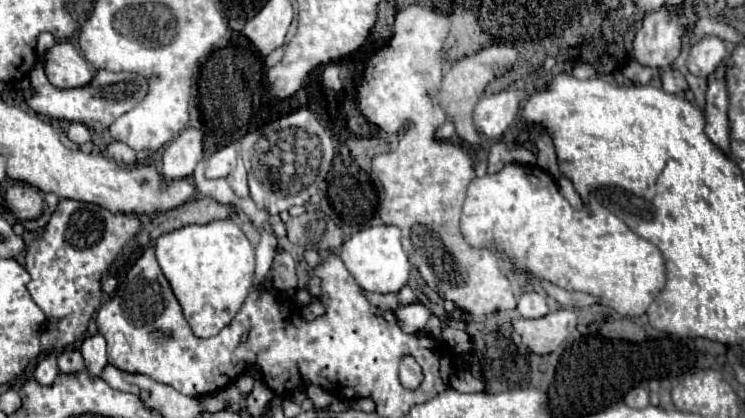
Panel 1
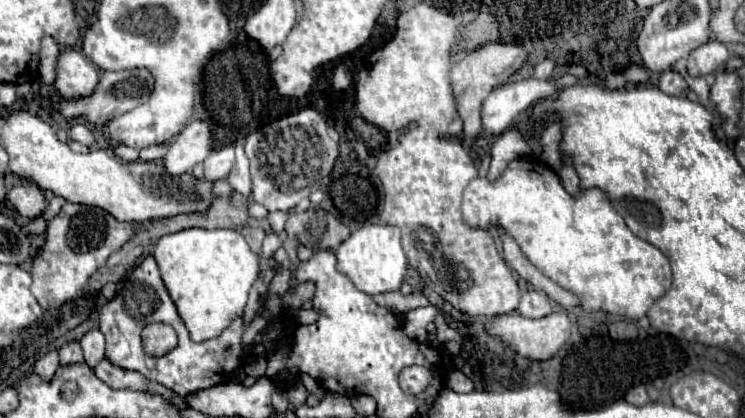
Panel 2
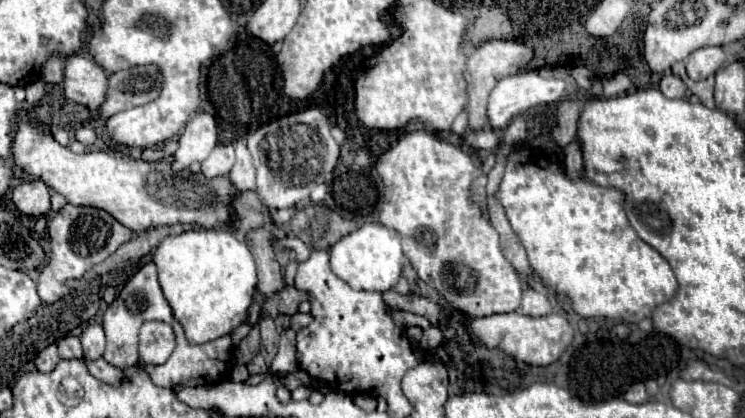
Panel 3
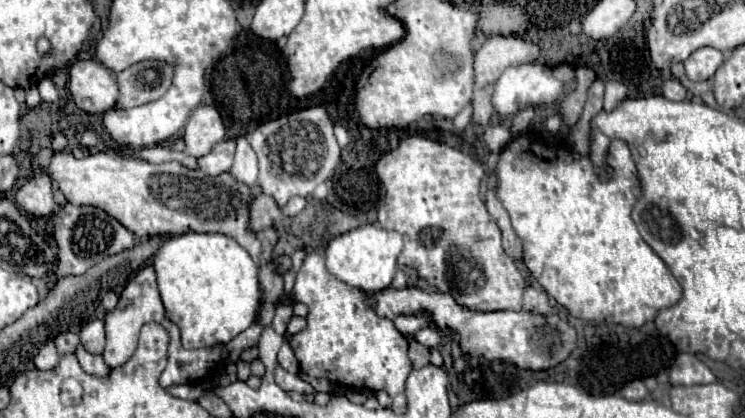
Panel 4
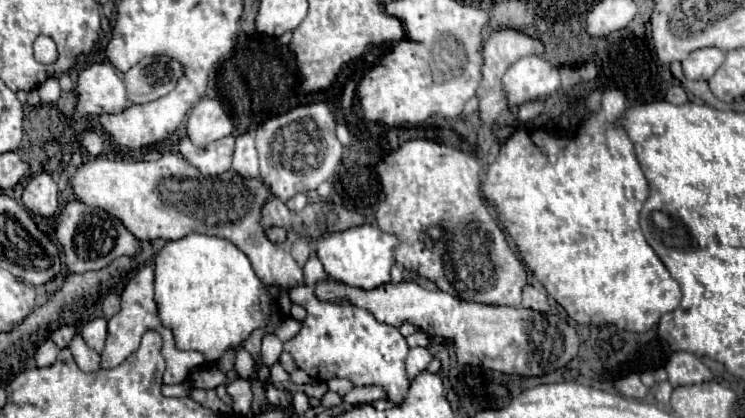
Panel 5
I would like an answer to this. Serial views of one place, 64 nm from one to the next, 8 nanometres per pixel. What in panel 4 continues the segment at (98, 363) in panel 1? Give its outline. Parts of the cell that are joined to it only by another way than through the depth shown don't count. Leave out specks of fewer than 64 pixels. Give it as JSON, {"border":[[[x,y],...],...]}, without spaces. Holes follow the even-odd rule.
{"border":[[[94,320],[86,324],[80,332],[80,342],[90,350],[92,354],[102,354],[104,352],[104,322]]]}

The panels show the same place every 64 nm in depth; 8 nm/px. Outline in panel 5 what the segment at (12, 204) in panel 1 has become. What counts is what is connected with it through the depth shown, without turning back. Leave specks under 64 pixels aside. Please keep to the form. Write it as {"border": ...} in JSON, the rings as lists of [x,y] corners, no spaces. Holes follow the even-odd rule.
{"border":[[[46,172],[32,176],[24,188],[22,204],[38,216],[54,216],[58,210],[58,184]]]}

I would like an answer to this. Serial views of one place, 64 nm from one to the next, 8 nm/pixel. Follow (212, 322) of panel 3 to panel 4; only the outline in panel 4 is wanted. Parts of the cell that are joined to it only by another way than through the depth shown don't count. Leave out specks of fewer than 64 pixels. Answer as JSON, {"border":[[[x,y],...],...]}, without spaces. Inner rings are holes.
{"border":[[[196,232],[168,238],[154,256],[154,268],[166,318],[180,328],[184,348],[226,346],[258,320],[262,306],[258,268],[236,240]]]}

